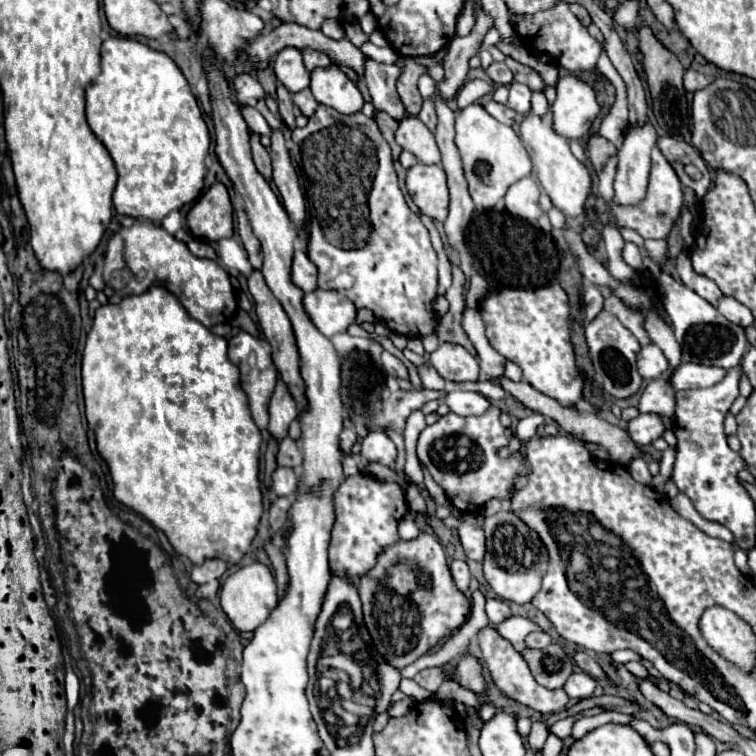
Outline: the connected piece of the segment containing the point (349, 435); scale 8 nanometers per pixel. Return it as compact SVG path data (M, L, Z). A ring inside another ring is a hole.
M345 428L345 430L341 432L341 450L343 450L347 456L351 454L351 448L353 448L355 442L357 442L357 434L355 434L355 430Z

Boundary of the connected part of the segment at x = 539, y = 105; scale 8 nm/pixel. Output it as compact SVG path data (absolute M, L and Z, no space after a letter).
M533 94L533 98L531 98L531 114L543 116L547 110L549 110L549 102L547 102L545 94Z

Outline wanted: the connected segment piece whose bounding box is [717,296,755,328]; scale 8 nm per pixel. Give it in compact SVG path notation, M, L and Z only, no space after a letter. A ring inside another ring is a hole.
M723 296L723 298L721 298L717 310L719 310L729 322L733 322L733 324L739 324L739 326L743 326L743 328L753 326L753 320L755 320L755 318L753 318L753 314L749 312L749 308L745 308L743 304L739 304L737 300L733 300L733 298L729 298L729 296Z

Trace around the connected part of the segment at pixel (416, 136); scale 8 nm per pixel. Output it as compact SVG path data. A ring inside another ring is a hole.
M405 118L395 132L395 140L401 148L409 150L423 164L441 162L441 154L439 154L435 136L419 118Z

